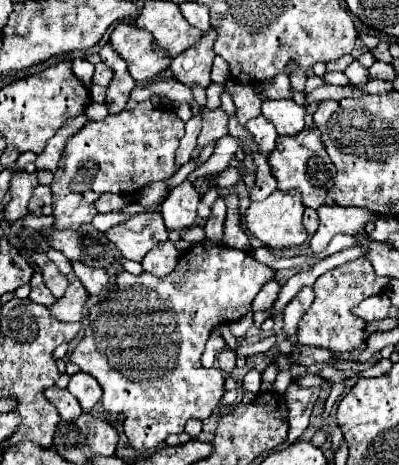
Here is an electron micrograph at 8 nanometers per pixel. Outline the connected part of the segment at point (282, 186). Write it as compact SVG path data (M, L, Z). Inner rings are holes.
M317 128L303 130L297 136L279 138L277 148L269 156L269 166L271 166L273 176L277 178L277 184L279 184L279 190L281 192L299 190L301 192L301 198L303 198L303 204L309 206L309 208L315 208L315 210L325 204L327 192L331 190L333 180L337 176L335 166L333 166L327 150L323 146L321 132Z

